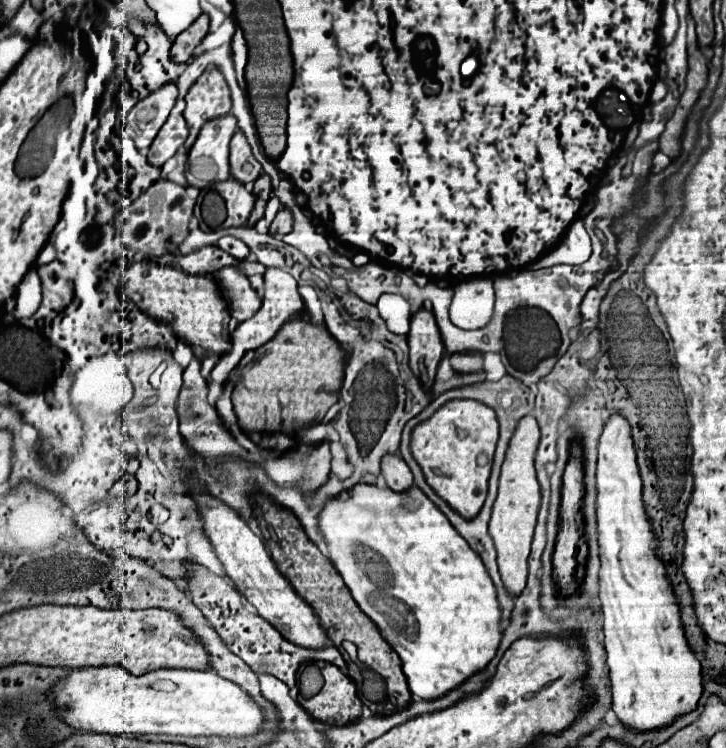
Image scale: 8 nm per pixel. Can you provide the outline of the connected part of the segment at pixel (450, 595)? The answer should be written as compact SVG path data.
M357 484L353 490L349 490L349 498L333 498L327 502L327 506L323 508L321 516L319 516L319 528L323 532L327 550L331 554L331 562L333 566L339 570L339 574L343 576L347 588L353 594L353 600L357 602L357 606L377 624L381 636L391 644L391 648L401 656L403 662L403 672L407 676L407 684L409 690L413 692L415 698L419 700L437 700L443 698L447 692L451 692L453 688L457 688L459 684L463 684L467 678L471 678L473 674L481 672L487 668L487 664L495 658L501 636L503 636L503 628L501 628L501 606L497 602L497 590L487 574L487 570L483 568L483 562L479 560L479 556L467 548L467 542L451 528L449 520L443 516L443 512L439 512L439 508L435 508L435 504L431 504L421 492L419 488L411 488L411 492L391 492L389 488L381 488L381 486L369 486L369 484Z

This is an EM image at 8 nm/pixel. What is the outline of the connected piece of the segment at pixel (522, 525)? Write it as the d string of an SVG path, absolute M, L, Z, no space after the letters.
M525 416L519 422L519 428L515 430L515 436L511 438L503 468L501 468L501 478L499 478L499 494L493 506L491 522L489 522L489 532L495 540L497 548L497 564L501 578L505 582L505 588L517 596L527 582L527 558L529 558L529 548L531 548L531 538L533 530L537 524L537 512L541 504L541 492L539 492L539 482L535 476L535 448L539 444L539 426L533 416Z

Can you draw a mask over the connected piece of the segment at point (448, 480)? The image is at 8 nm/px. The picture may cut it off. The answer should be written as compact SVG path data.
M475 400L447 402L411 434L411 452L417 458L427 484L463 518L475 518L475 514L481 512L497 436L499 424L495 412Z

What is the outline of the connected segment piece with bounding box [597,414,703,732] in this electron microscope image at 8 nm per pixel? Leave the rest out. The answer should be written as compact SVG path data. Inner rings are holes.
M613 414L603 428L597 460L597 534L599 534L599 598L605 616L605 650L611 670L613 712L633 732L651 732L671 726L679 716L693 712L703 694L701 664L687 644L679 602L657 554L655 534L643 506L641 476L635 460L631 428L623 416Z

